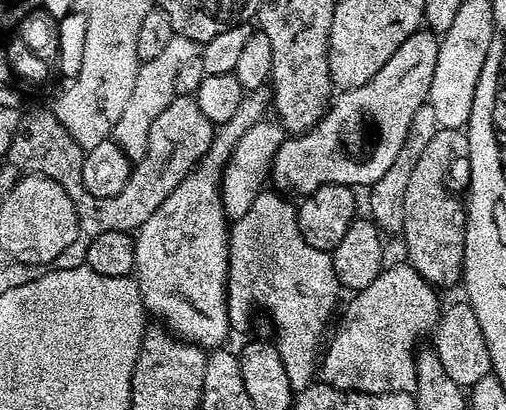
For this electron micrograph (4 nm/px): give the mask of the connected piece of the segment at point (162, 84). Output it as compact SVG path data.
M175 34L158 57L153 57L153 61L140 63L139 72L133 81L133 93L129 93L129 101L125 101L125 109L121 109L121 117L117 117L113 132L114 141L130 160L138 161L146 155L149 125L157 121L157 113L161 113L161 109L165 109L175 98L173 81L177 81L177 72L180 71L181 65L185 65L185 61L196 58L196 55L195 42L189 37Z

